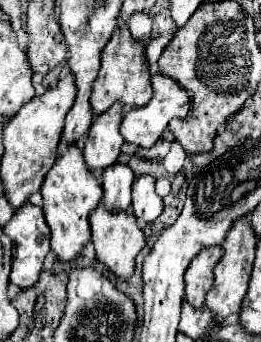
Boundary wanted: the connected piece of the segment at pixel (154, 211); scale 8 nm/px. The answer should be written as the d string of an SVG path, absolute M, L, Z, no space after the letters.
M143 174L133 182L133 214L139 222L153 222L163 212L161 196L155 192L155 178Z

